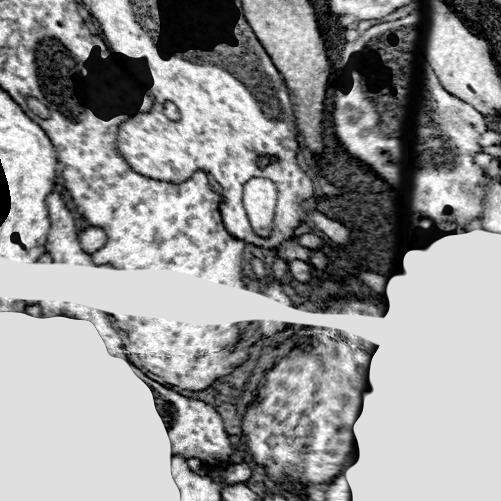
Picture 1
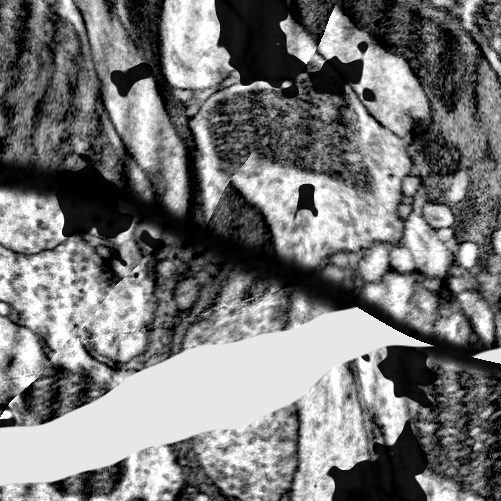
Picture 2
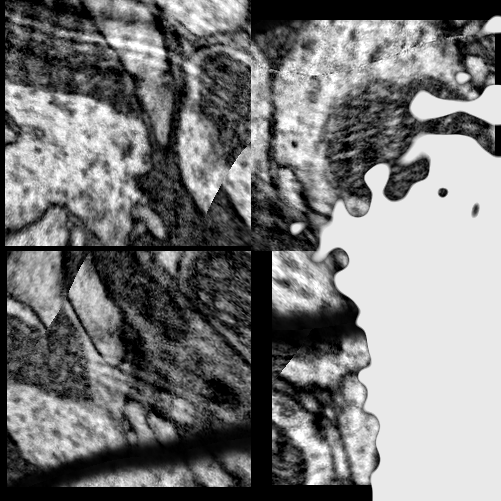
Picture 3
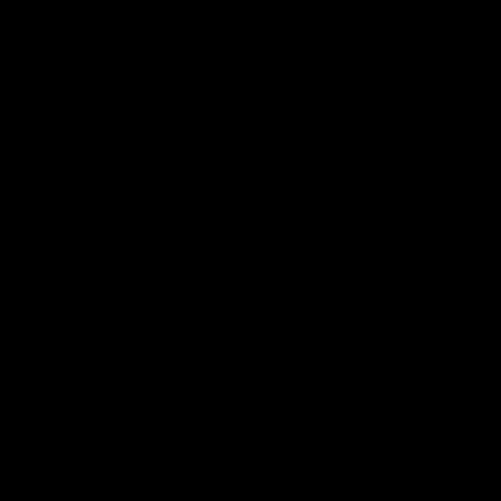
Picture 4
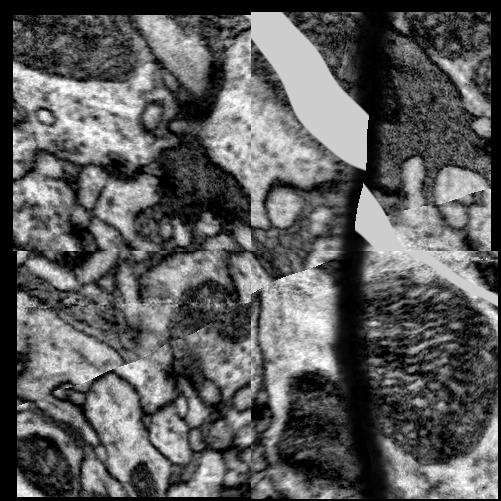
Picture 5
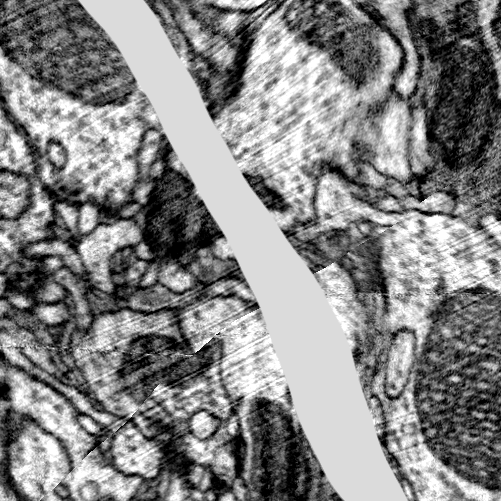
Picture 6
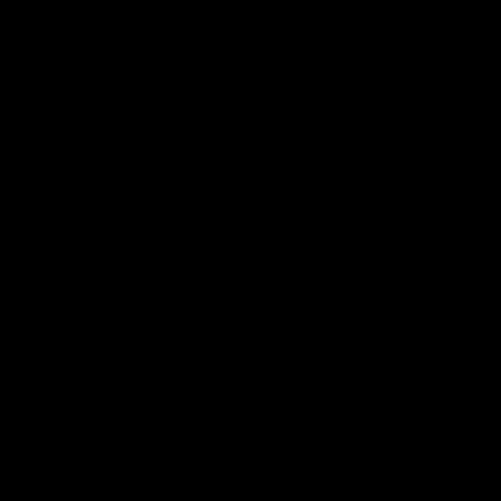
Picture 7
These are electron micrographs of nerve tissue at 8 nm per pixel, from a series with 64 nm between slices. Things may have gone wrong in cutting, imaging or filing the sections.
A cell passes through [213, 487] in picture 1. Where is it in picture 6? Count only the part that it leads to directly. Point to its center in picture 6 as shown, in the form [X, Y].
[39, 468]

